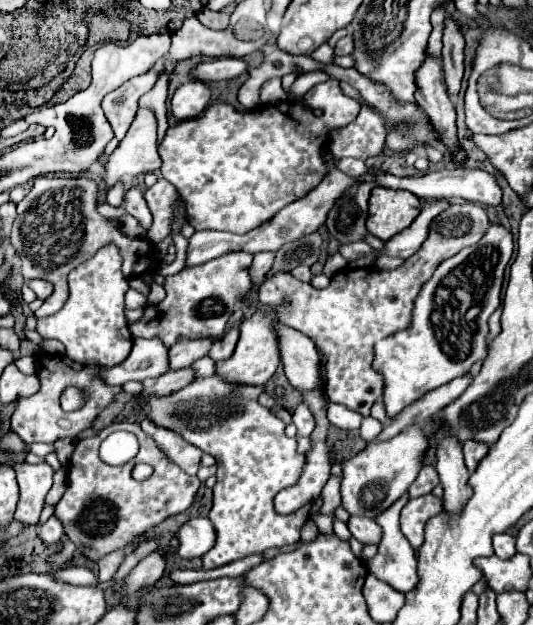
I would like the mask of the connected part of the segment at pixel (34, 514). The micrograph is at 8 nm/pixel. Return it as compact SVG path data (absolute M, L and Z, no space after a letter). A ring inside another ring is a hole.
M48 462L18 464L16 476L20 484L20 502L16 510L16 520L24 524L38 524L40 512L44 508L44 498L52 488L54 470Z

